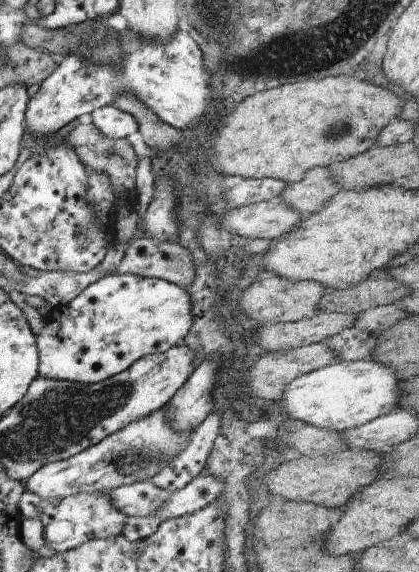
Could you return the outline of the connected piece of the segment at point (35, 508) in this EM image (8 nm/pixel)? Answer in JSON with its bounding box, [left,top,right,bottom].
[19,492,127,553]

